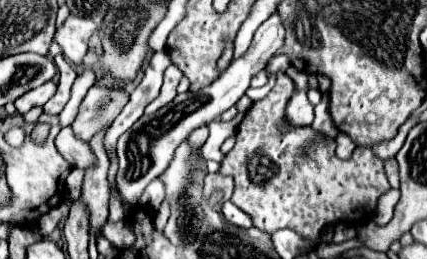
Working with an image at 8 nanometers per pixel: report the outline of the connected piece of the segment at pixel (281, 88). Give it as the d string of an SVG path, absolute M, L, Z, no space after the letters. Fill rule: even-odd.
M277 73L277 83L269 91L269 95L261 101L255 101L251 109L245 113L243 121L237 127L237 143L235 147L225 155L221 163L221 173L231 175L235 179L235 193L231 201L245 211L253 227L261 231L277 231L277 229L293 229L301 237L307 239L319 239L321 231L327 223L365 223L371 219L377 199L387 193L389 181L385 177L383 159L379 159L369 147L357 147L351 155L351 159L339 159L335 155L337 143L333 139L321 137L313 127L305 129L287 129L285 127L285 105L293 95L293 81L285 73Z

